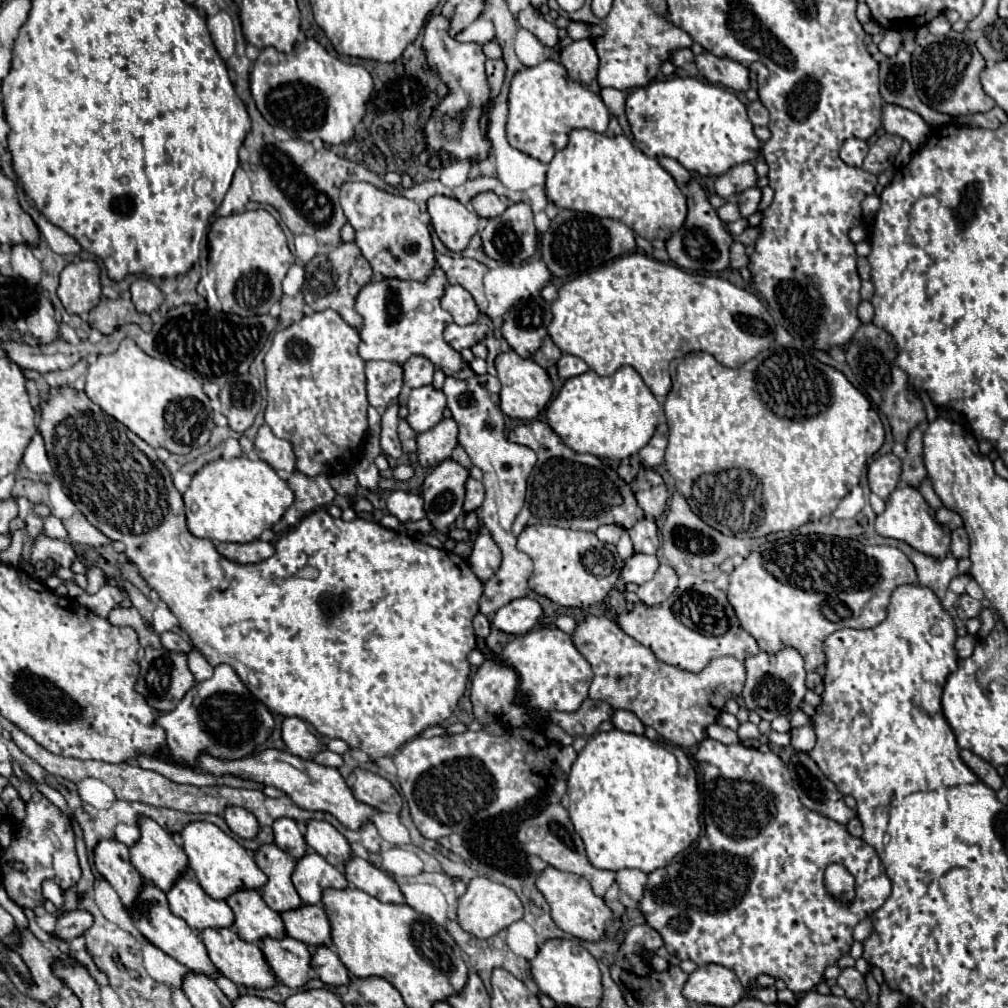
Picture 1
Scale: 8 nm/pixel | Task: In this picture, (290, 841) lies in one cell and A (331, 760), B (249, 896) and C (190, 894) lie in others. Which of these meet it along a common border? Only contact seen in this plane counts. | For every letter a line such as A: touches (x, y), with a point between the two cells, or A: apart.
A: apart
B: apart
C: apart

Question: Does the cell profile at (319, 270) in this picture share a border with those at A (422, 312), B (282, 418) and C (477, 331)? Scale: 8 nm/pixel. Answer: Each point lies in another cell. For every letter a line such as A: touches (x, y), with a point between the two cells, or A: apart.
A: touches (354, 304)
B: touches (340, 316)
C: apart

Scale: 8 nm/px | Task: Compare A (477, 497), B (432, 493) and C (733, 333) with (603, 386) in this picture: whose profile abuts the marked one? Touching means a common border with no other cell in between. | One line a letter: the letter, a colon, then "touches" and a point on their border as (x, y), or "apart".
A: apart
B: apart
C: touches (636, 372)

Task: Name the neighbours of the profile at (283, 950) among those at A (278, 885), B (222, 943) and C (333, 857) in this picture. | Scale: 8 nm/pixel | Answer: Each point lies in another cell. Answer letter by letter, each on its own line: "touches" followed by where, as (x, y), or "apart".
A: apart
B: touches (268, 963)
C: apart

